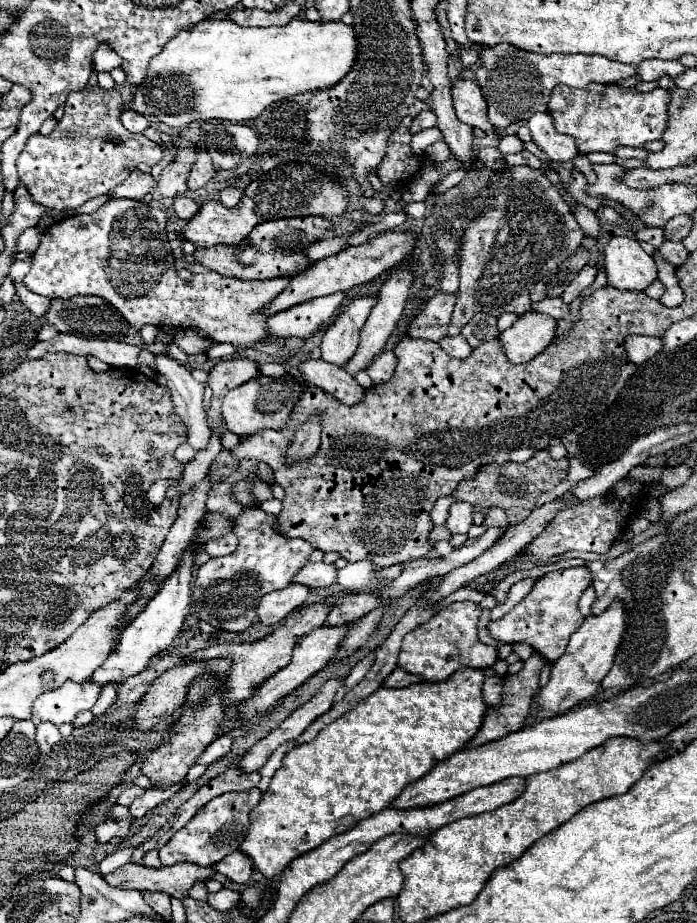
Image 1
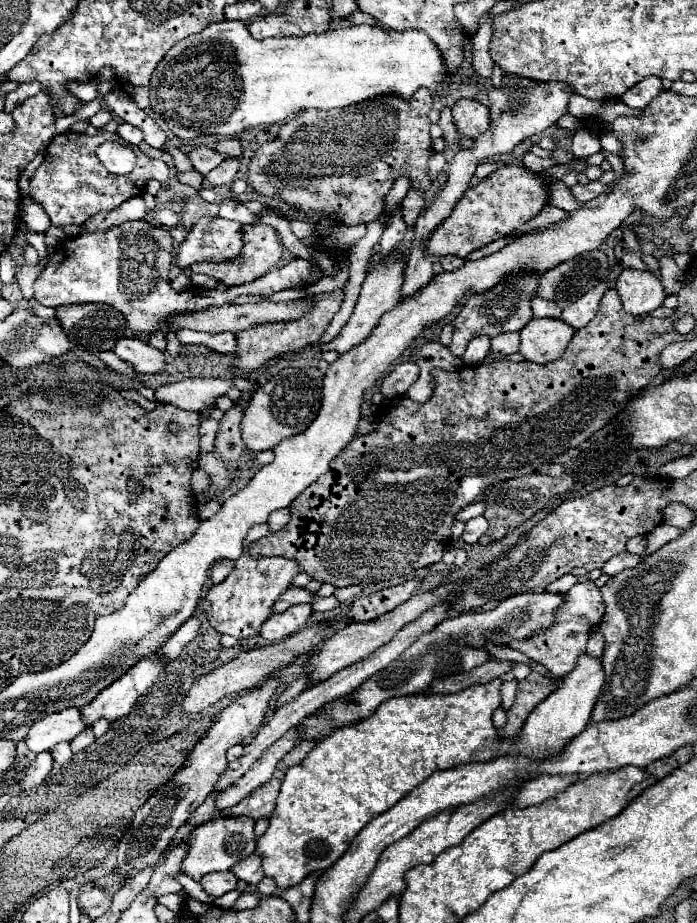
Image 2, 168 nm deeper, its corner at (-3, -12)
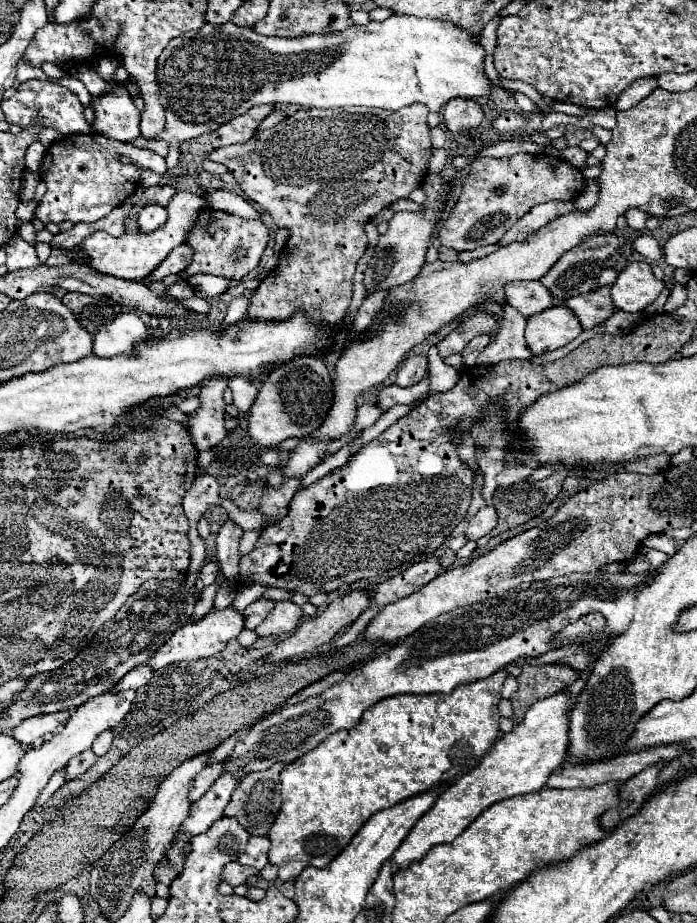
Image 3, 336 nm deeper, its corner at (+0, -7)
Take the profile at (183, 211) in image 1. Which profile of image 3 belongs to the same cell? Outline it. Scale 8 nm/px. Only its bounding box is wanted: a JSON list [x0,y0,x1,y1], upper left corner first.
[138,205,168,233]

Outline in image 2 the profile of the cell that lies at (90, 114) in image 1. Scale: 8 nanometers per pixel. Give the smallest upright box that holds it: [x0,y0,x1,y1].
[29,132,169,226]

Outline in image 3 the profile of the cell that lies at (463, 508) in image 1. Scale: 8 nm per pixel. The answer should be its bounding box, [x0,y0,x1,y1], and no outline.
[466,505,498,541]

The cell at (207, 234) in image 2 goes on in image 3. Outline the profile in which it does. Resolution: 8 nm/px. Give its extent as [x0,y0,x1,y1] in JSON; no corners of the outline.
[144,245,192,283]

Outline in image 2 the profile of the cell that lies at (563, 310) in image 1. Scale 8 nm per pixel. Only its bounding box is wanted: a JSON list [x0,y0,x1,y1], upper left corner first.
[531,298,561,320]

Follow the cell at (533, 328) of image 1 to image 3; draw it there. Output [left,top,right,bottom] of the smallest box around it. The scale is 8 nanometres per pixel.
[526,307,582,355]

